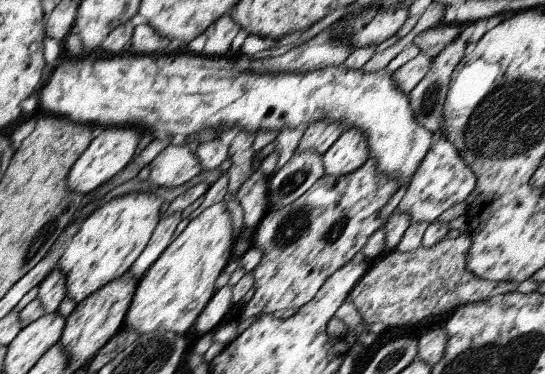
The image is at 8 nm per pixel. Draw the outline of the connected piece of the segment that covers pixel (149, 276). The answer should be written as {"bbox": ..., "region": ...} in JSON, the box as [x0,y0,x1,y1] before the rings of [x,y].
{"bbox":[124,200,234,337],"region":[[[224,200],[207,207],[197,217],[190,220],[184,231],[168,245],[164,253],[138,281],[134,299],[132,299],[125,317],[124,326],[136,330],[139,335],[164,328],[184,337],[215,294],[214,282],[234,255],[234,241],[232,217],[228,213]]]}

